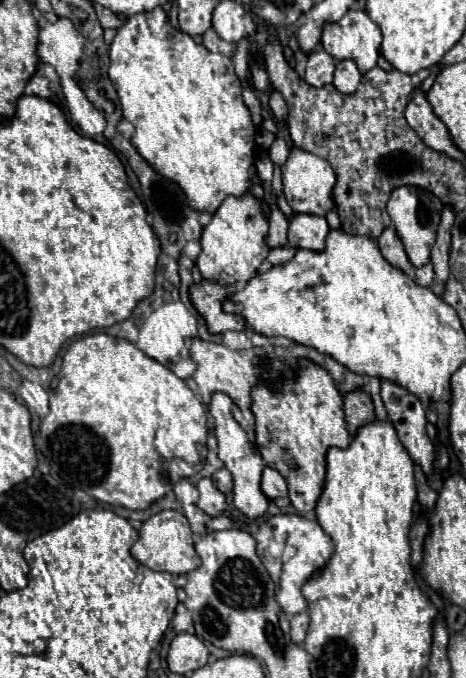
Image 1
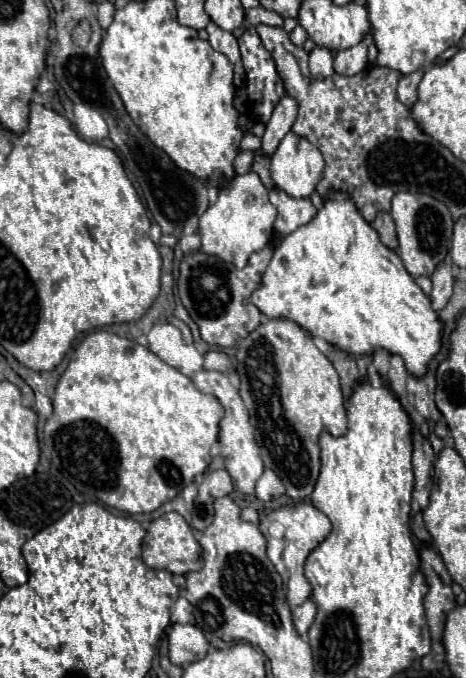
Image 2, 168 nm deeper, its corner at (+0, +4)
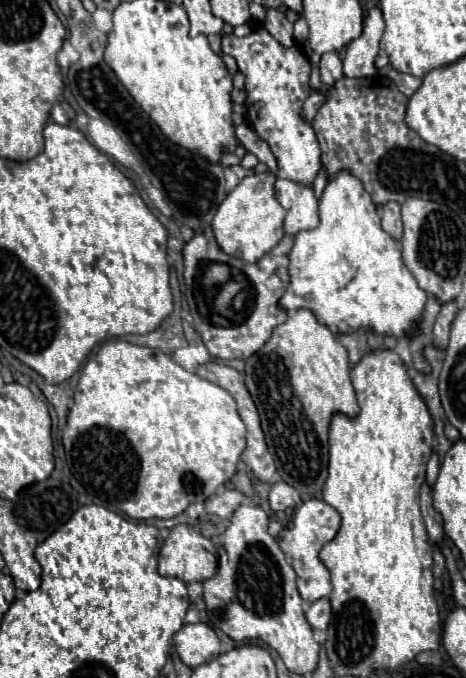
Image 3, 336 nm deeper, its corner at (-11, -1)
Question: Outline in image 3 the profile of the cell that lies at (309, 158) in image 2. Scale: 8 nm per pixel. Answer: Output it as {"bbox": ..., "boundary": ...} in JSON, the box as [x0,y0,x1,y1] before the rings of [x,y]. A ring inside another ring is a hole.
{"bbox":[221,27,321,185],"boundary":[[[265,27],[253,29],[245,37],[227,33],[221,37],[223,53],[235,57],[239,71],[245,75],[245,119],[255,133],[269,143],[277,157],[277,177],[311,185],[321,169],[321,149],[311,123],[301,115],[301,105],[309,97],[311,63],[301,45],[283,47]]]}

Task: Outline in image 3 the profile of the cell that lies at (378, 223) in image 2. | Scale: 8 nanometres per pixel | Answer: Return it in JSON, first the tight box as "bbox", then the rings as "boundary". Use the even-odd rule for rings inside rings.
{"bbox":[381,201,403,239],"boundary":[[[389,201],[387,205],[381,207],[381,225],[393,239],[401,239],[403,225],[401,225],[401,205],[399,203]]]}

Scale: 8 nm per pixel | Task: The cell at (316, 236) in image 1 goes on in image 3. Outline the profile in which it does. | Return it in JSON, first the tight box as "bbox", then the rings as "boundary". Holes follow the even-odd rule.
{"bbox":[275,177,319,235],"boundary":[[[277,177],[275,195],[277,195],[277,201],[283,205],[283,209],[287,211],[287,217],[285,217],[287,233],[295,235],[303,229],[315,229],[315,225],[319,225],[317,197],[311,187]]]}

